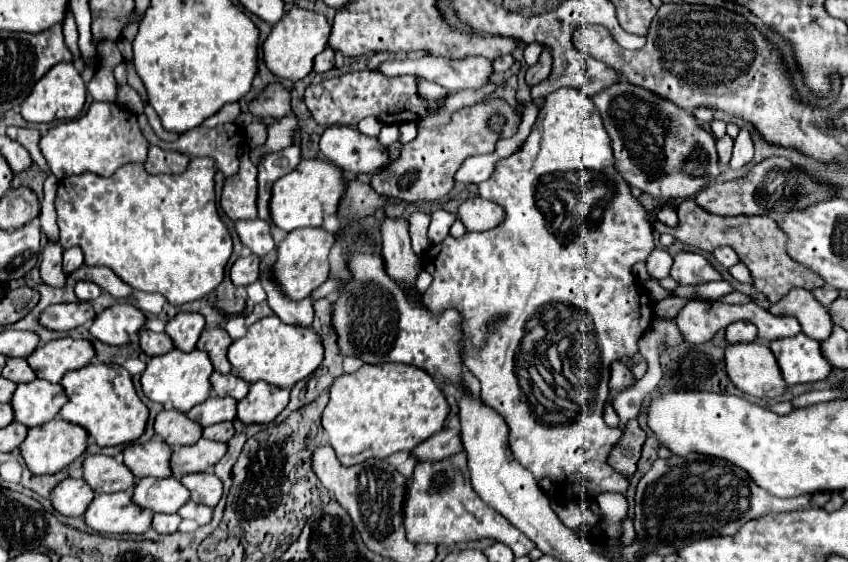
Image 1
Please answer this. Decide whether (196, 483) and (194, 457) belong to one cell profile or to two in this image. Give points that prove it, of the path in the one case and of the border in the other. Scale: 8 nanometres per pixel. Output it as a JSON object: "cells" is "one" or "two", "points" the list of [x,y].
{"cells":"two","points":[[182,476],[185,476],[186,474],[195,474],[198,472],[210,471]]}

